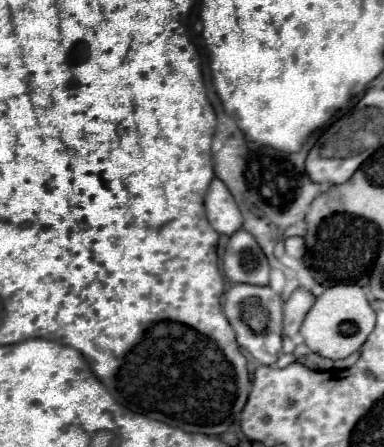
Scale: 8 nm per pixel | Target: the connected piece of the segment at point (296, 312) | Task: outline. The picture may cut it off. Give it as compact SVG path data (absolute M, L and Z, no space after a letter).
M298 288L284 304L284 336L292 338L298 334L300 324L308 310L314 304L314 296L302 288Z

